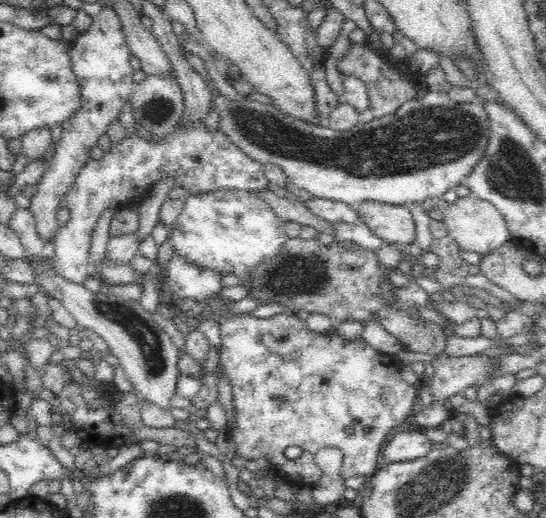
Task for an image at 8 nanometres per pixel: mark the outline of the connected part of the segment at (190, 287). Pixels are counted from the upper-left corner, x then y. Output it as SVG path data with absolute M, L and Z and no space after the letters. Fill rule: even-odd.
M173 254L167 263L167 287L171 293L171 306L174 310L178 311L175 307L176 301L179 299L191 299L191 301L203 301L206 298L213 296L215 293L221 291L223 276L219 272L209 269L199 268L195 264L189 264L185 258Z

